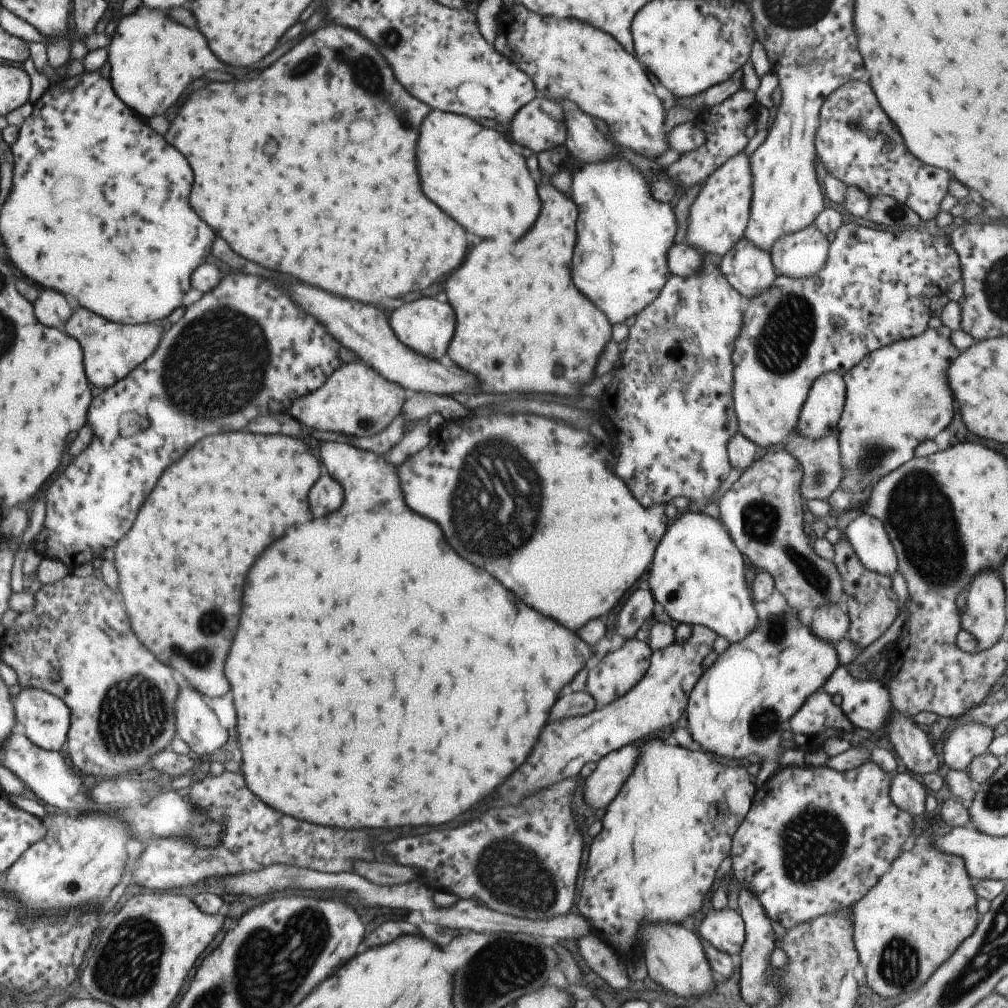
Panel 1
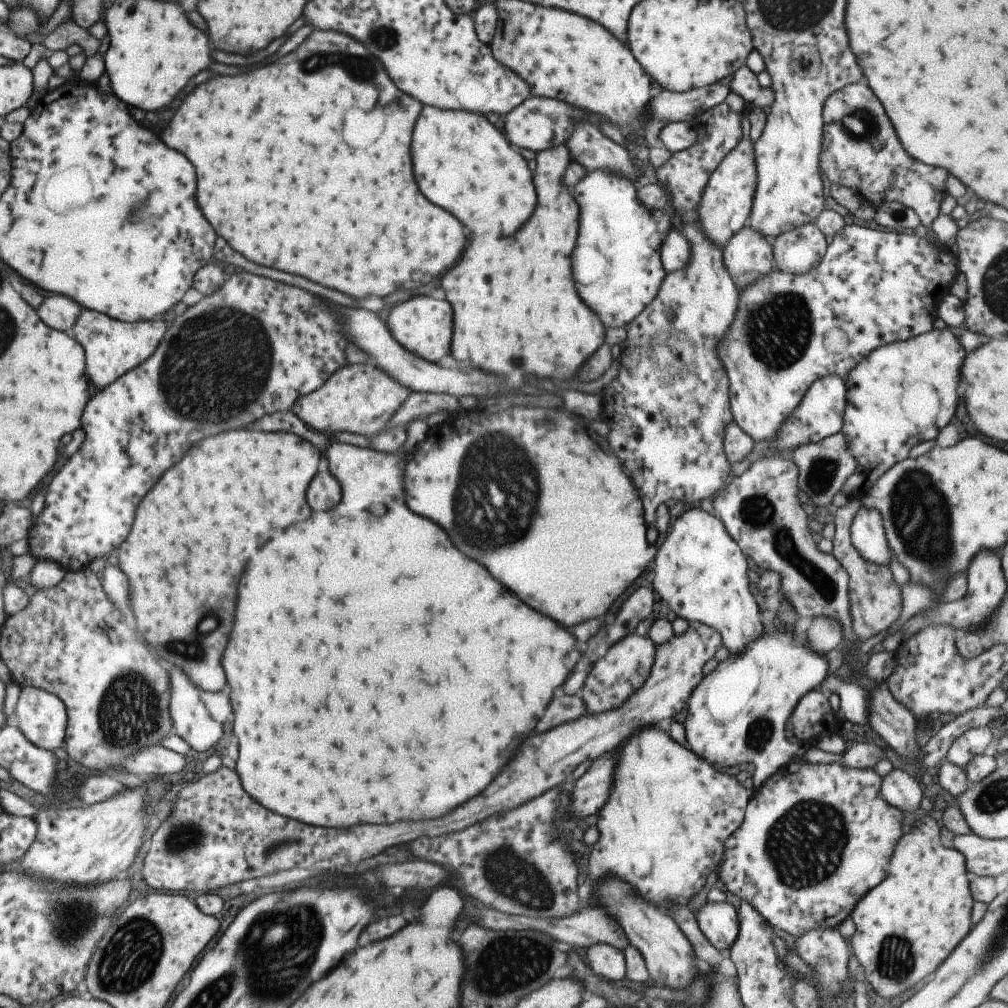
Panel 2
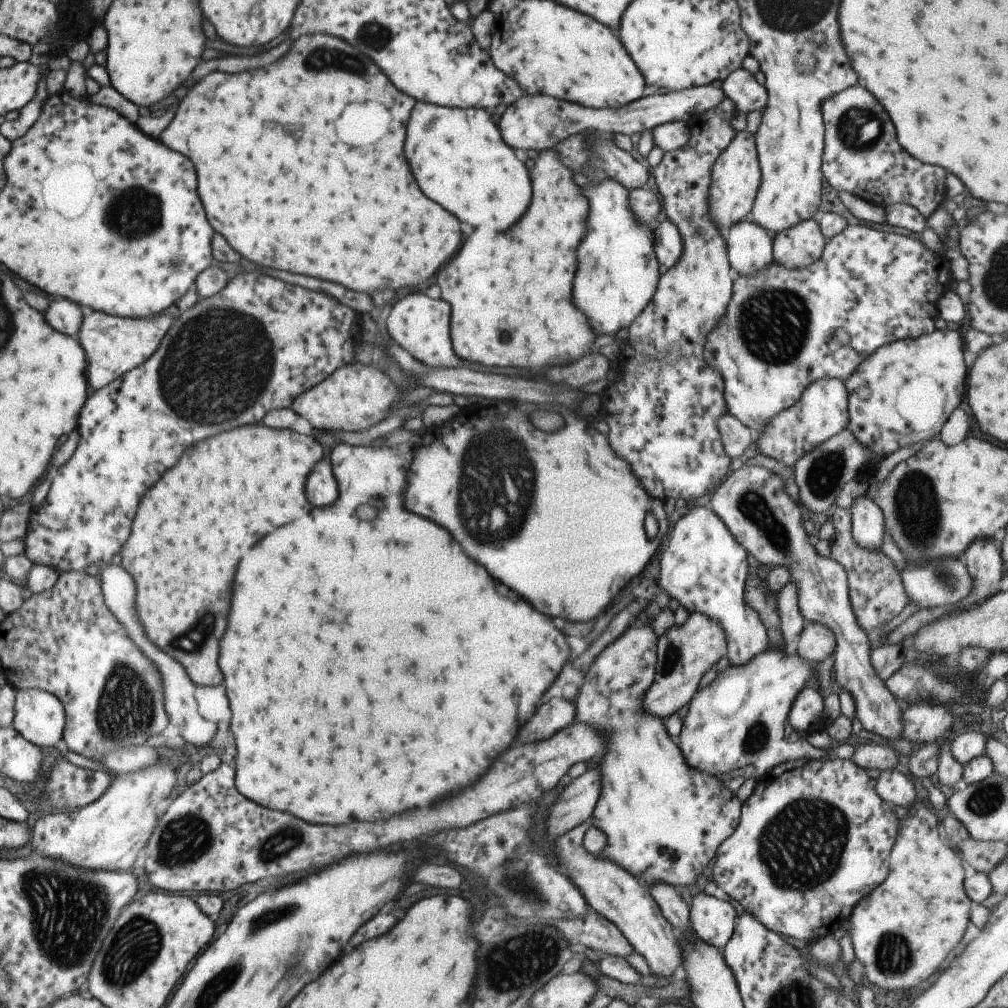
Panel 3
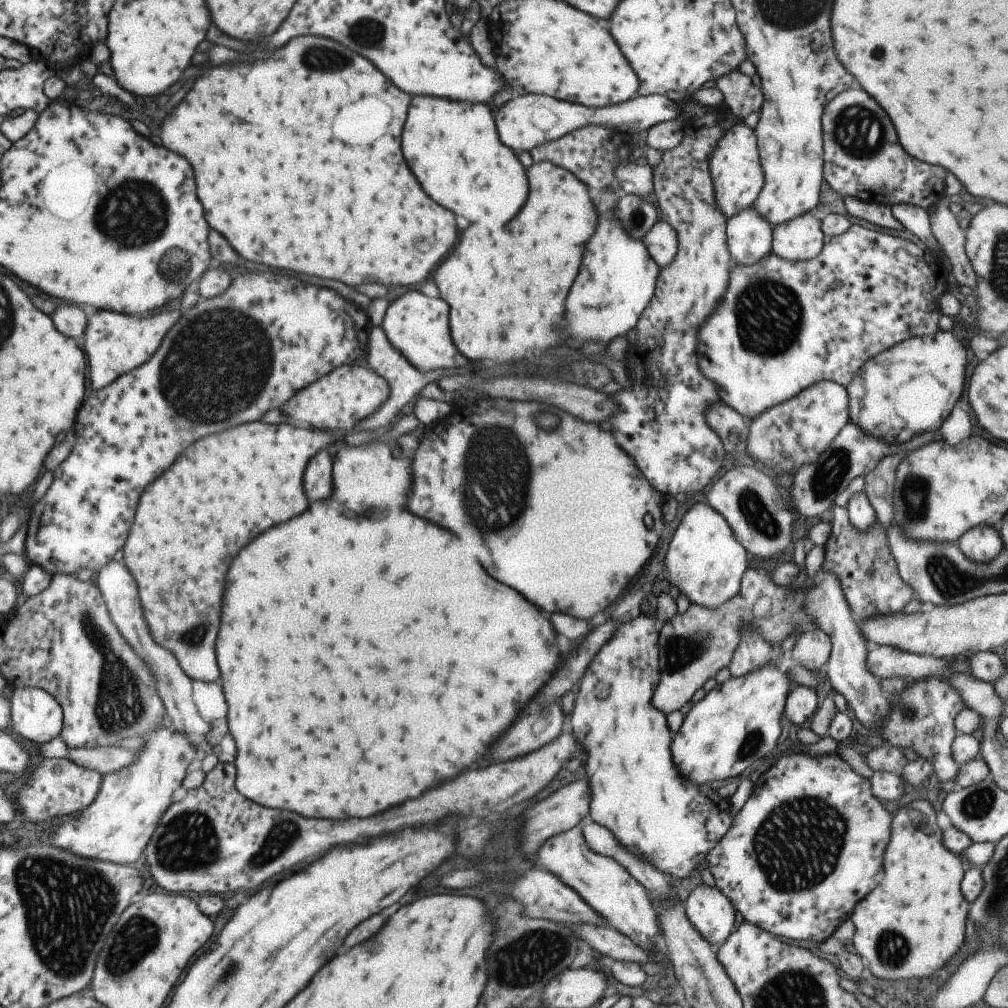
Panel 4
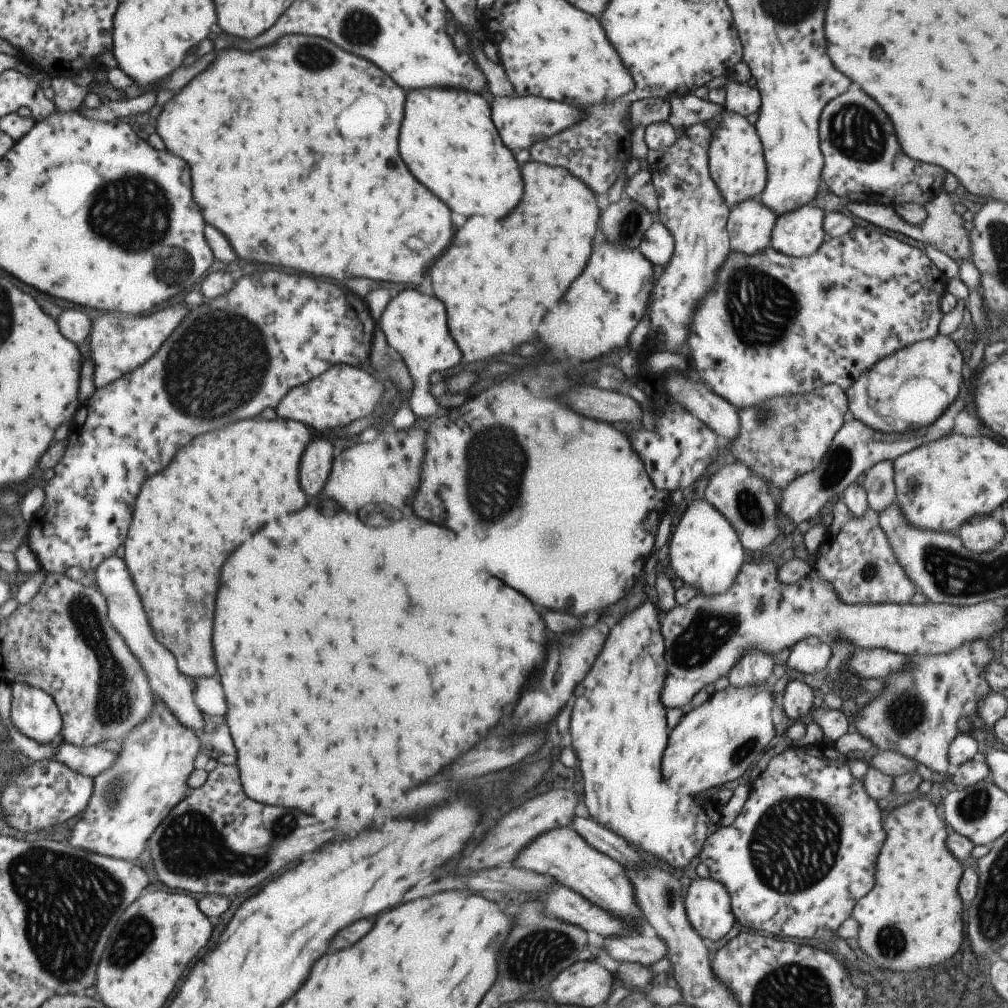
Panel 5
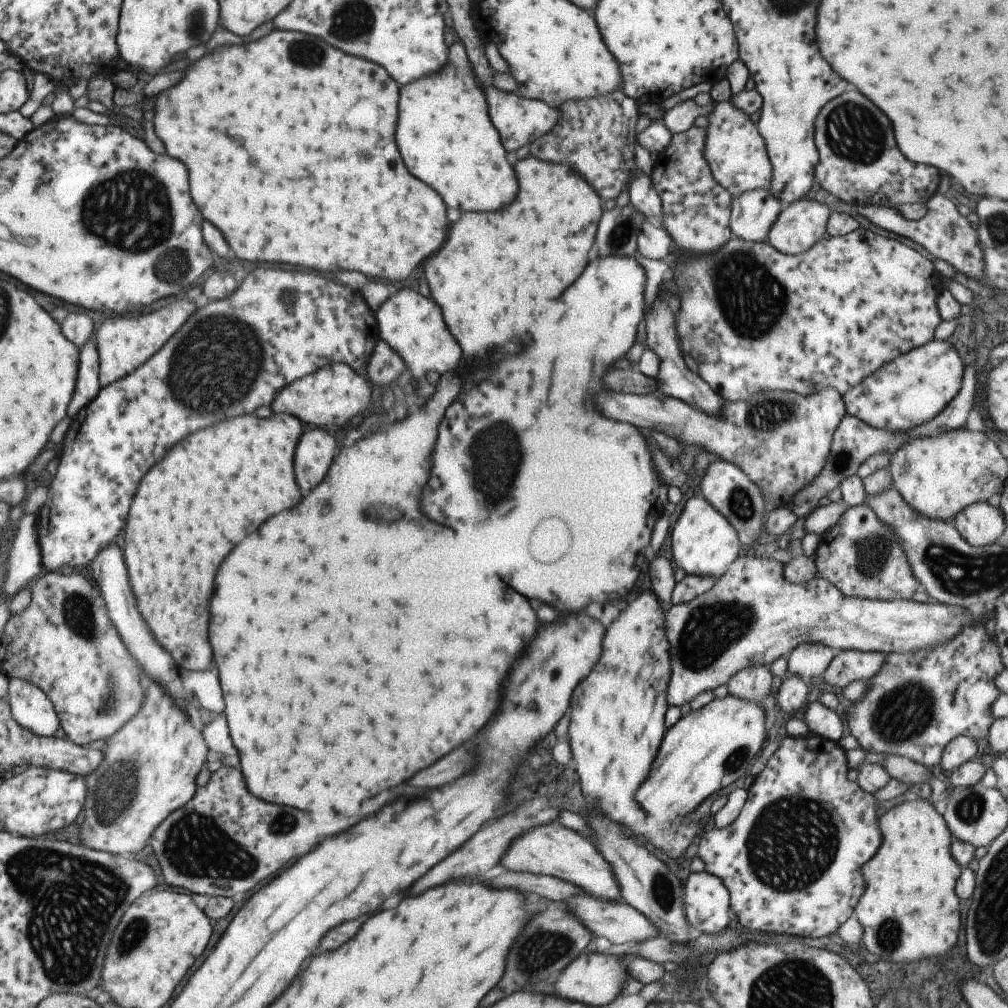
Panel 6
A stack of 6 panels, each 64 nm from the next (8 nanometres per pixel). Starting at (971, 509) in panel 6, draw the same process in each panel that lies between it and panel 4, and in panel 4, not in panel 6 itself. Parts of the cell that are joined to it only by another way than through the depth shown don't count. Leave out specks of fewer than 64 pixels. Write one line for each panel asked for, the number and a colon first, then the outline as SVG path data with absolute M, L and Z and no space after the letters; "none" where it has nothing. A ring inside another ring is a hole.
4: M973 526L973 530L965 530L963 538L957 540L957 548L973 562L989 562L1003 550L1003 542L997 528Z
5: M977 514L977 518L969 518L969 522L963 522L957 528L957 536L967 550L983 554L1001 544L1005 536L1005 526L1001 524L999 516Z

